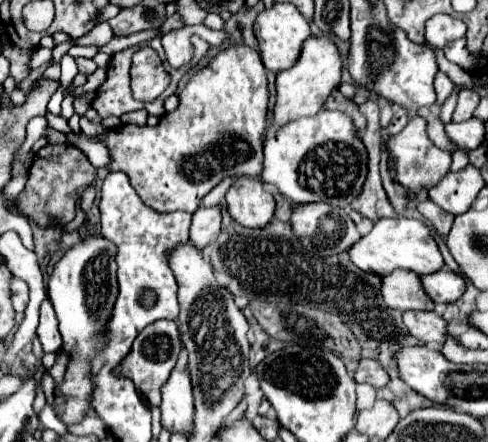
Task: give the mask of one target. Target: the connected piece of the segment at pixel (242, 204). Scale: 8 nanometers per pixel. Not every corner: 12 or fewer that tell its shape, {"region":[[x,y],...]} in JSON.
{"region":[[239,177],[225,197],[231,217],[265,227],[273,195],[253,177]]}

